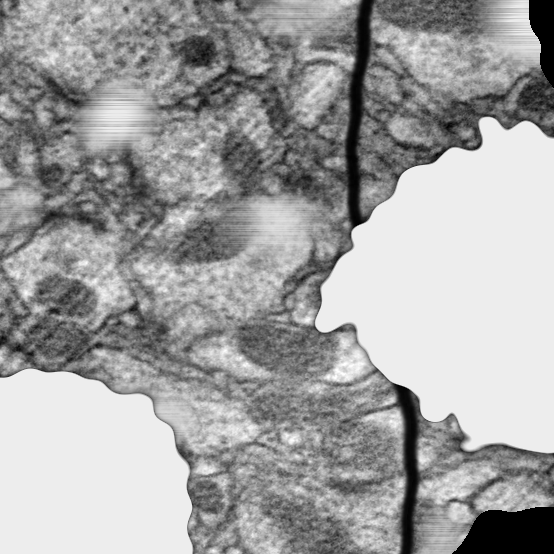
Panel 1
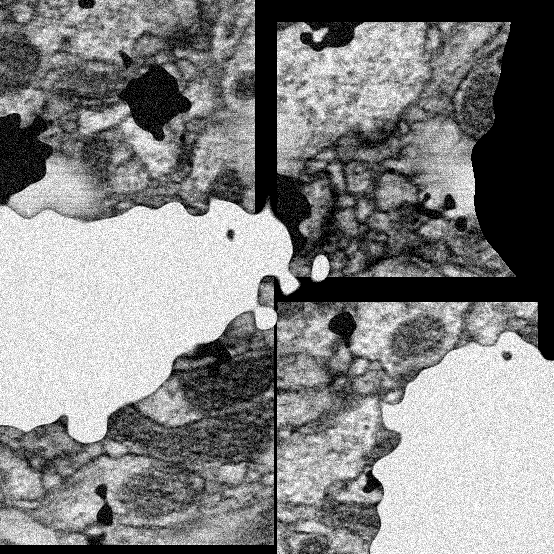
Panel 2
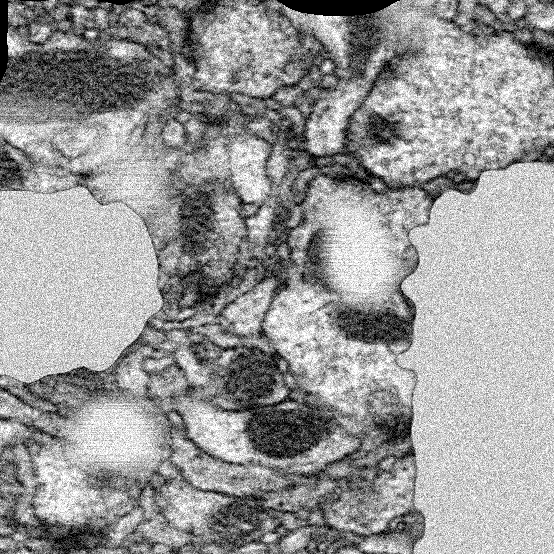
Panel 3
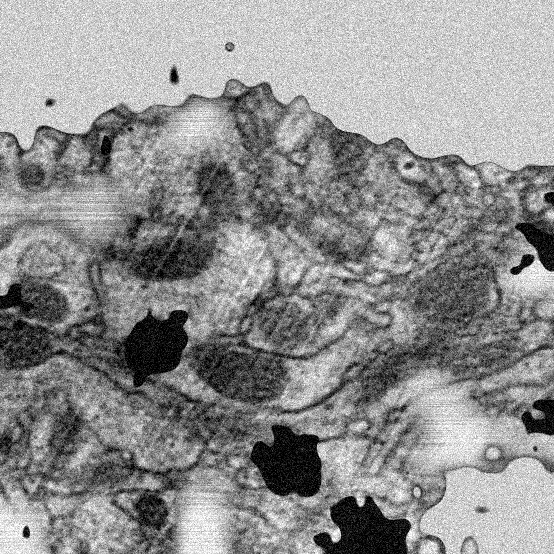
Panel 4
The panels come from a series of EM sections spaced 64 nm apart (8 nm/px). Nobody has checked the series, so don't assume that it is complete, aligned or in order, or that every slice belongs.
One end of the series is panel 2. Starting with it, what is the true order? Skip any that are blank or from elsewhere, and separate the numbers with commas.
2, 1, 4, 3

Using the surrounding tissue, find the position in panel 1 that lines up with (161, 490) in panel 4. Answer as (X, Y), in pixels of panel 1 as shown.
(215, 473)

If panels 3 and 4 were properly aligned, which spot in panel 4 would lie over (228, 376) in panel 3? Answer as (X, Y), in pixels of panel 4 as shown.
(305, 324)

